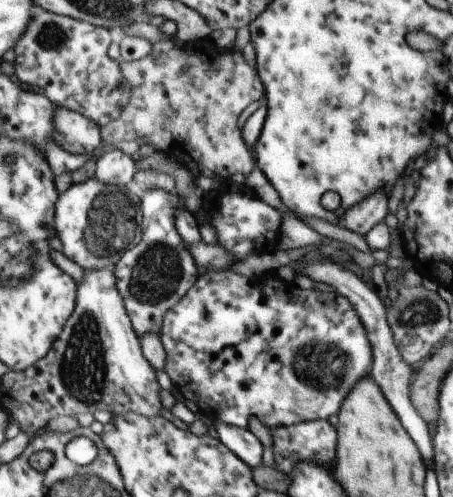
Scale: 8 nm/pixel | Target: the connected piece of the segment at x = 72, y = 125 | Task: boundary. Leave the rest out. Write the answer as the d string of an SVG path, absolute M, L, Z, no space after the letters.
M55 106L53 125L56 144L70 154L90 153L104 143L101 127L79 112Z

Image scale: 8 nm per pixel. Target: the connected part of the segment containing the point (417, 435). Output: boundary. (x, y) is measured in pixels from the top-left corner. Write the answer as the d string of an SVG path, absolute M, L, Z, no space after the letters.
M302 261L297 264L297 275L308 276L314 281L325 282L330 284L340 293L345 296L356 309L362 324L365 326L368 338L370 339L372 352L372 368L370 376L376 380L376 384L380 386L380 390L384 392L386 400L392 404L394 412L398 414L402 426L406 428L406 432L410 434L410 438L416 442L422 458L428 469L433 466L433 436L428 433L427 422L416 412L414 405L409 397L411 389L410 378L412 378L413 368L407 365L398 352L398 347L395 345L392 329L387 321L387 309L384 307L380 297L376 293L376 289L372 288L369 283L360 279L353 271L350 271L340 263L332 261Z

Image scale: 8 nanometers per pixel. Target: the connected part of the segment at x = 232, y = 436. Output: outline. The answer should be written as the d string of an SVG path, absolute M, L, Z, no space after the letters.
M210 419L212 426L218 432L220 442L242 462L245 462L252 469L263 464L263 445L248 428L238 428L234 425L222 423L218 419Z

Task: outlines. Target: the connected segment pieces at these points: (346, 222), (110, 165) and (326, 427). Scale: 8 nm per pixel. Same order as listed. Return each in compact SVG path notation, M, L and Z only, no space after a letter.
M378 190L361 203L351 206L336 225L366 237L376 224L384 222L388 214L388 198L382 192L384 190Z
M114 149L104 153L95 164L95 176L104 184L125 187L137 173L134 159L122 150Z
M326 420L306 421L295 425L282 425L270 429L272 435L272 450L275 456L276 466L284 474L293 474L295 466L308 460L310 464L328 464L336 458L336 430Z

